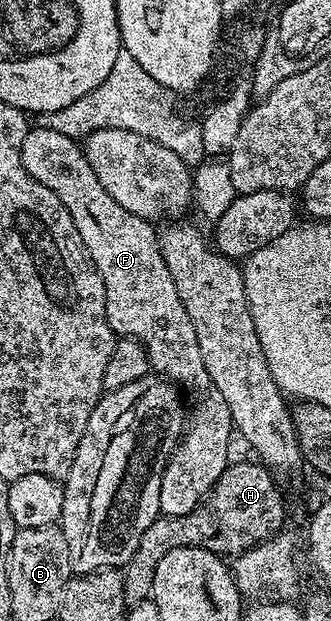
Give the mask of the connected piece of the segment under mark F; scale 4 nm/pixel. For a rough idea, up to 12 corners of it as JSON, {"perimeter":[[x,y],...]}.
{"perimeter":[[34,125],[21,159],[63,200],[114,335],[197,393],[159,484],[183,516],[231,465],[154,223],[119,208],[78,139]]}

